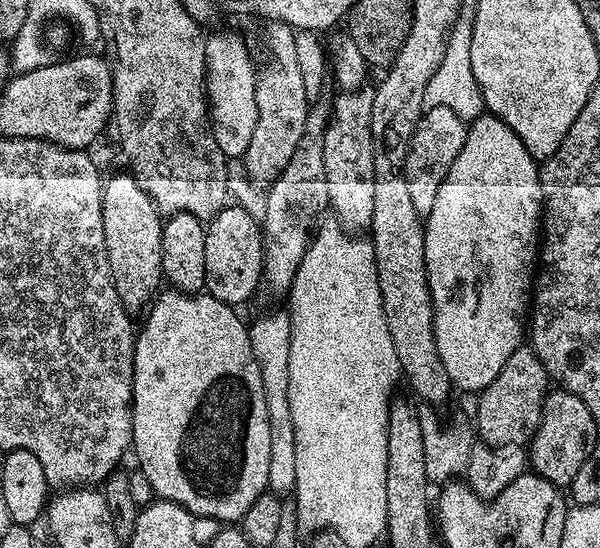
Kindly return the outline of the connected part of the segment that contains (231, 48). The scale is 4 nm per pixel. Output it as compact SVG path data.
M209 34L204 44L204 65L212 136L214 141L218 141L218 147L225 158L241 158L254 133L254 121L258 121L257 64L252 64L252 55L248 52L247 45L238 36Z

